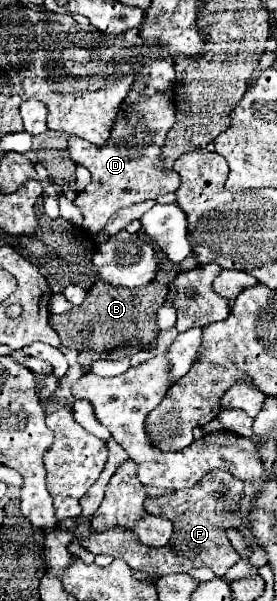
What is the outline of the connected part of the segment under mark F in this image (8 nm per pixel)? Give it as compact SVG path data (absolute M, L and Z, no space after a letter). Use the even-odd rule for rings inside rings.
M223 470L209 472L197 486L187 490L175 490L161 498L149 498L145 510L155 516L165 516L173 522L173 540L161 548L145 546L137 542L137 536L124 527L115 527L103 534L93 534L89 538L79 538L81 545L93 554L109 554L114 559L125 560L133 570L145 572L151 576L151 582L157 582L165 574L189 572L193 568L211 568L217 576L223 576L237 560L237 552L231 550L227 538L229 528L241 526L241 500L243 484L239 478Z

